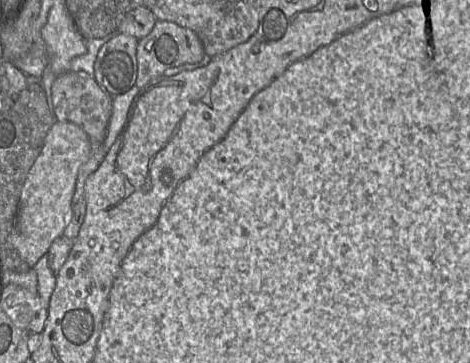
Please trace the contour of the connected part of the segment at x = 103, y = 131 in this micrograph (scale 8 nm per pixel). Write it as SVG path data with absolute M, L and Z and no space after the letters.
M69 71L58 75L52 88L52 104L57 121L72 122L80 126L88 135L91 144L91 154L78 172L74 195L68 223L64 229L63 237L74 242L84 221L85 205L85 183L87 178L94 173L106 156L104 141L107 134L108 124L112 115L113 103L110 96L88 73L84 71Z

